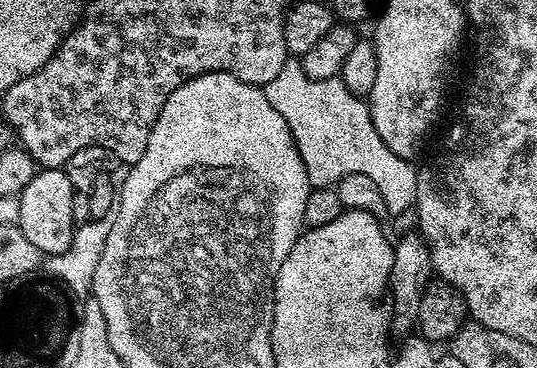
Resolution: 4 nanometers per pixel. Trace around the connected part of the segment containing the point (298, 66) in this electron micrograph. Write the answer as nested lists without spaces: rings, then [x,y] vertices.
[[[288,60],[284,68],[280,68],[276,80],[268,83],[264,89],[268,96],[268,104],[272,104],[272,108],[276,108],[280,116],[284,116],[292,132],[296,148],[304,160],[304,168],[308,172],[311,187],[330,188],[349,174],[363,173],[370,176],[380,188],[380,193],[384,196],[387,215],[397,216],[409,211],[415,205],[416,180],[418,179],[415,163],[409,158],[396,156],[396,152],[392,152],[388,144],[380,140],[380,132],[376,132],[372,124],[369,105],[352,92],[348,92],[341,77],[332,80],[312,80],[304,72],[301,61]]]

